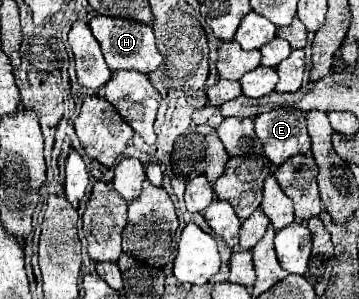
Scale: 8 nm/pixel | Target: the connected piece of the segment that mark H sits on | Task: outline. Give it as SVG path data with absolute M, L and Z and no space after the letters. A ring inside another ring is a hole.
M94 16L90 20L90 28L94 38L102 46L102 54L110 70L138 70L142 74L150 74L152 60L154 60L154 68L164 60L154 44L152 28L144 22L126 20L126 18L110 18L110 16Z

